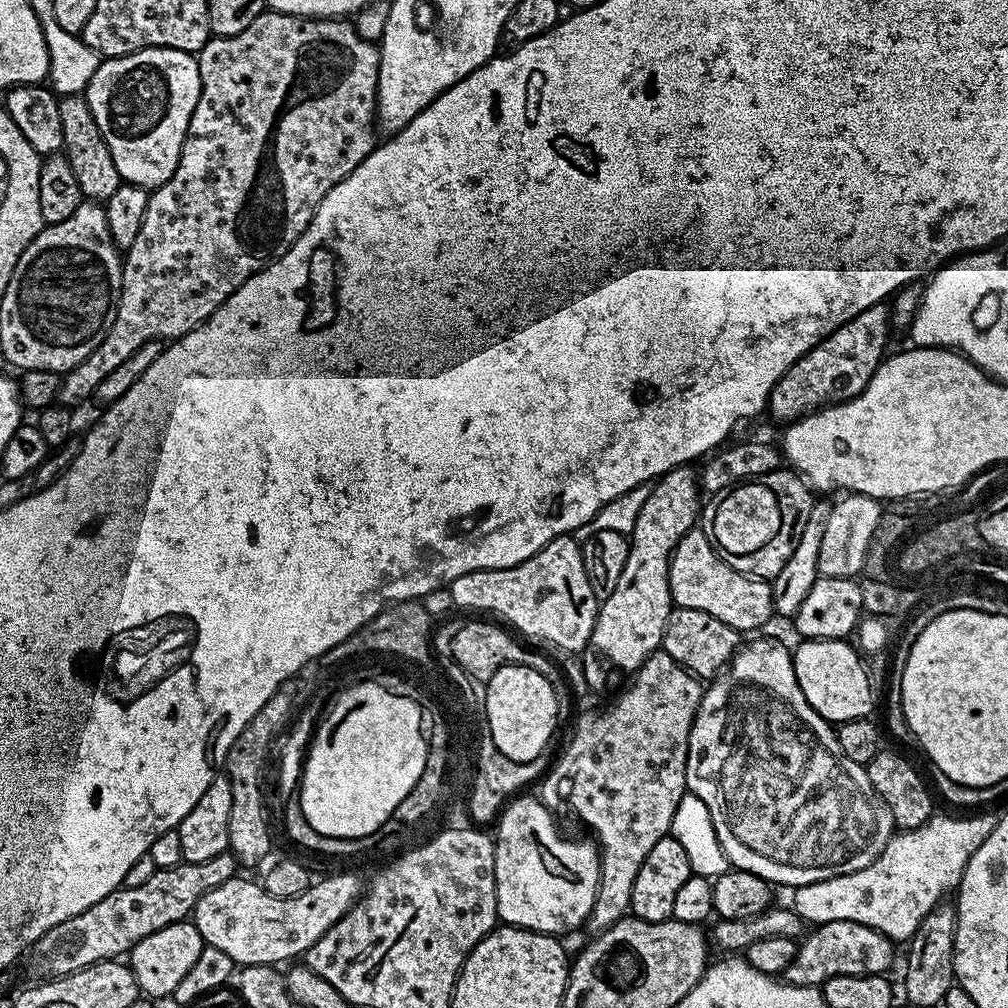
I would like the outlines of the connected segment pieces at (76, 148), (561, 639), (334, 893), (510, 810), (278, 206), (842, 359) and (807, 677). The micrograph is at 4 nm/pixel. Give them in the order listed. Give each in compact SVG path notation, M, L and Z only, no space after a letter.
M83 95L59 97L56 109L62 122L62 138L64 146L62 155L70 162L74 170L74 178L78 182L81 197L88 202L103 202L118 190L121 178L118 166L114 166L114 158L110 158L110 146L106 146L106 138L102 138L102 130L98 130L98 122L94 122L94 114L90 114L90 106Z
M571 535L554 537L521 564L462 574L452 581L450 589L457 609L477 608L480 614L497 612L499 619L509 620L517 633L549 640L568 652L583 653L589 647L598 601L583 564L582 547Z
M348 872L342 873L341 876L332 876L329 880L317 879L305 892L298 894L294 898L274 898L274 894L270 894L265 890L263 883L256 881L255 884L252 880L243 880L242 876L243 875L237 874L233 876L232 879L222 882L222 886L214 886L214 890L206 890L206 894L202 894L202 898L198 898L196 908L193 910L190 917L191 923L196 925L198 934L202 934L205 945L214 950L222 950L222 954L229 956L233 965L236 966L243 966L246 964L271 964L273 966L280 966L283 965L283 960L292 962L297 958L303 957L304 953L310 950L310 946L314 946L314 942L318 942L318 938L322 938L322 934L326 934L326 930L330 930L330 926L334 926L334 922L338 922L342 919L362 895L362 880L360 884L359 878L351 876Z
M528 794L517 795L499 813L495 825L496 915L513 928L549 934L572 932L592 912L600 881L600 853L591 839L563 840L548 813L549 805L524 795Z
M265 10L261 12L242 34L237 36L218 36L209 39L208 44L200 53L200 97L194 106L194 114L188 123L188 133L184 136L184 145L178 158L178 166L174 174L162 187L155 189L149 195L146 206L146 218L142 218L142 230L138 230L138 238L134 238L134 246L130 246L123 253L122 263L122 290L116 307L114 326L102 338L95 350L78 366L69 368L63 373L60 381L59 403L64 406L72 404L83 405L91 401L96 395L98 382L106 378L126 358L130 358L143 344L149 342L171 342L179 340L190 330L194 330L199 324L209 320L249 278L260 272L273 260L278 259L286 250L290 250L297 238L304 233L306 226L312 220L316 207L320 200L342 178L346 178L364 159L372 153L378 143L378 125L376 123L376 87L378 86L378 66L380 65L380 49L371 40L363 40L356 33L355 23L344 18L305 18L291 16L285 12L273 12Z
M881 302L862 310L862 314L834 330L825 340L817 342L806 355L798 358L798 362L794 362L794 366L790 366L790 370L782 374L768 395L767 411L772 411L783 422L791 422L833 401L852 399L867 386L876 373L876 367L885 359L884 347L888 344L888 332L890 308L887 303Z
M801 639L799 643L800 645L792 652L794 674L798 678L798 686L802 694L806 694L806 702L814 706L817 714L829 722L871 717L874 694L870 690L868 669L861 653L855 647L852 649L847 639Z

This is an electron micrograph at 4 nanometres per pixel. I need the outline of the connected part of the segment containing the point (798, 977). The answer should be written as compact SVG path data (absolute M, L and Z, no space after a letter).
M835 920L813 927L799 941L796 957L782 974L794 986L815 988L835 976L879 976L892 964L893 941L870 926L849 920Z

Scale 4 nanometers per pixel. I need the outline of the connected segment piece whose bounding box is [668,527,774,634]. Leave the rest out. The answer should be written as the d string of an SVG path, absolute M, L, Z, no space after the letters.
M699 527L691 528L673 550L668 581L675 607L706 610L706 614L714 614L714 618L726 622L726 626L735 628L741 634L752 632L768 619L773 619L771 583L767 579L746 576L734 570L720 557L707 531Z

